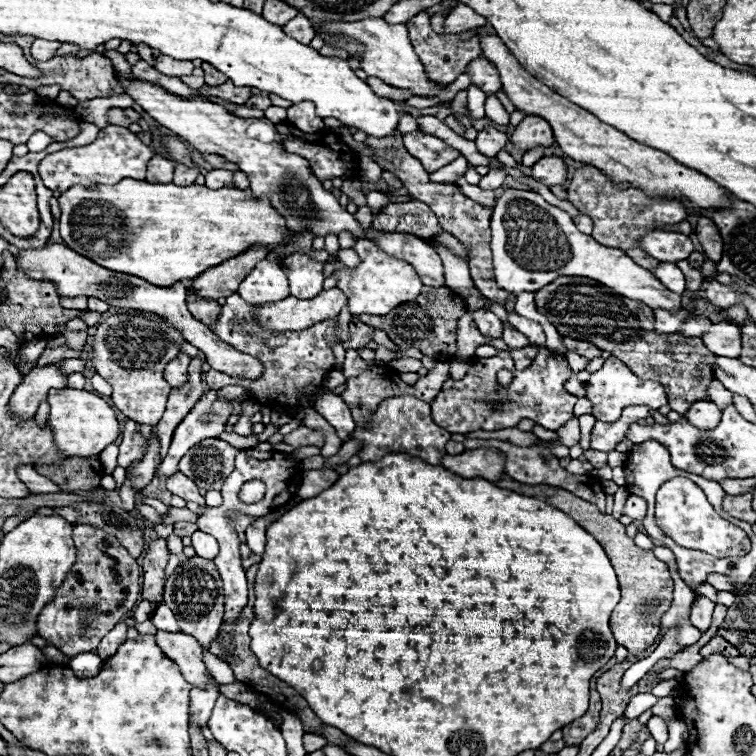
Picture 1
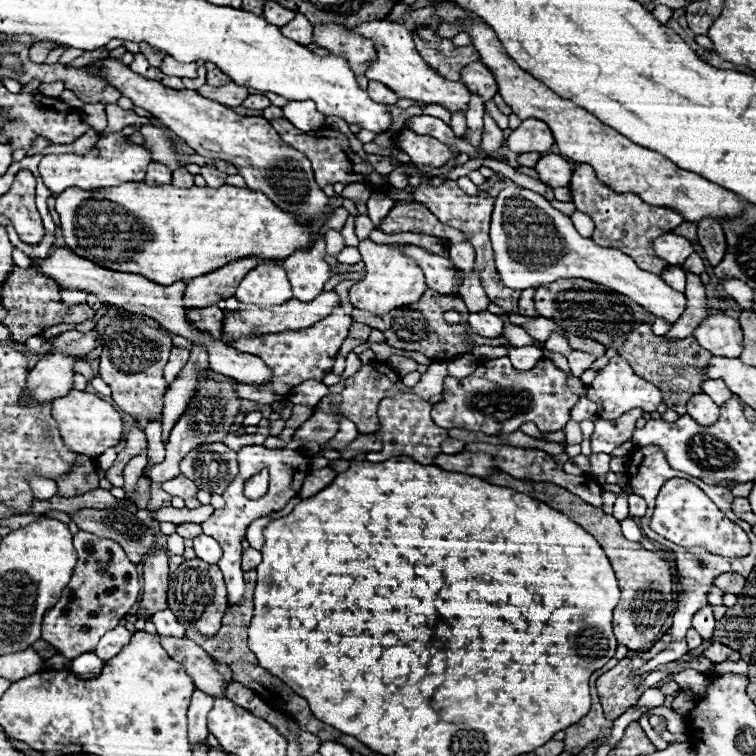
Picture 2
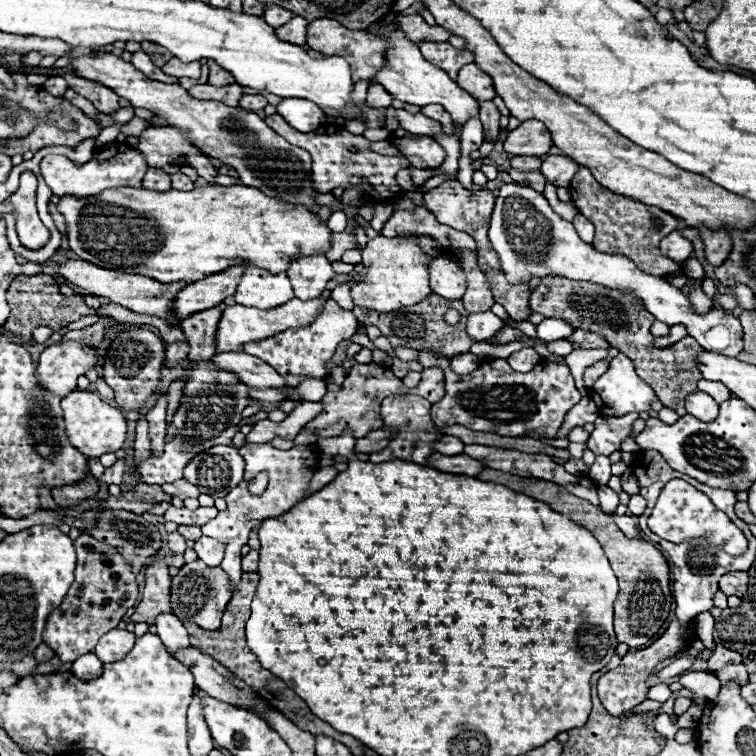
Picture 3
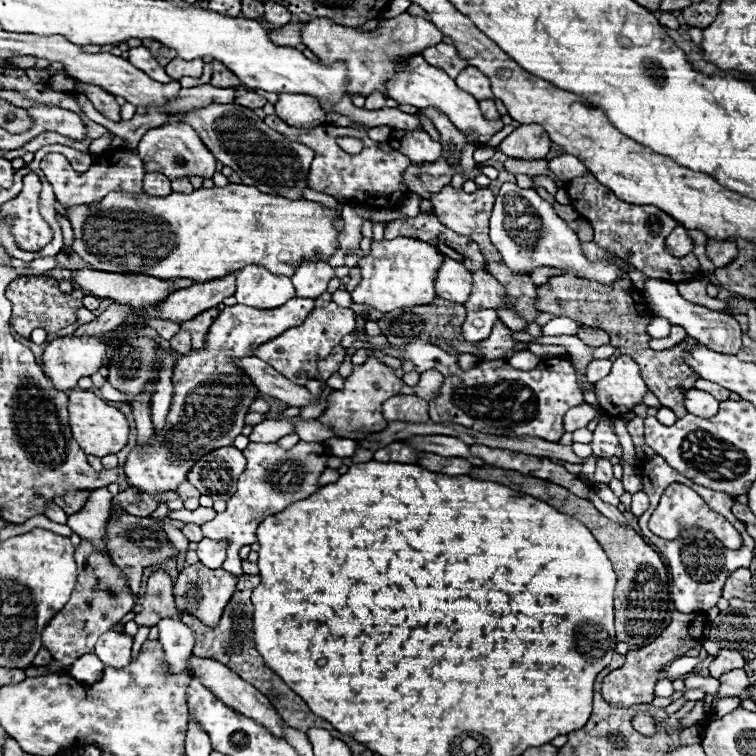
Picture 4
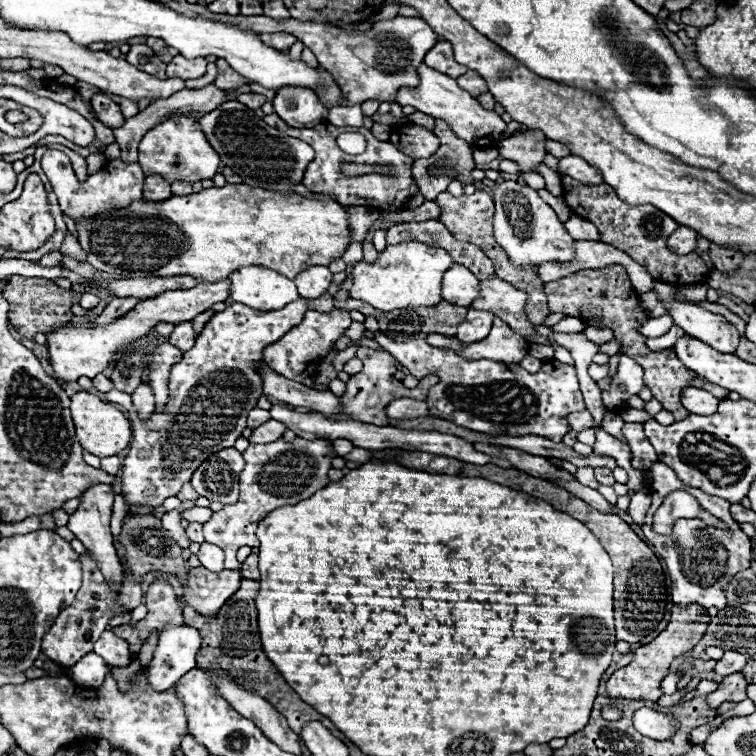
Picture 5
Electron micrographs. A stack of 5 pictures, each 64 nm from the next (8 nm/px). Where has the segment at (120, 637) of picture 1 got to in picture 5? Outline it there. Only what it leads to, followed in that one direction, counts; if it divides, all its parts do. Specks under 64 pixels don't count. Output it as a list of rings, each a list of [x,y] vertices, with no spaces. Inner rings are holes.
[[[104,632],[100,640],[94,644],[94,652],[102,656],[110,666],[124,668],[130,664],[130,652],[128,652],[128,642],[118,638],[112,632]]]

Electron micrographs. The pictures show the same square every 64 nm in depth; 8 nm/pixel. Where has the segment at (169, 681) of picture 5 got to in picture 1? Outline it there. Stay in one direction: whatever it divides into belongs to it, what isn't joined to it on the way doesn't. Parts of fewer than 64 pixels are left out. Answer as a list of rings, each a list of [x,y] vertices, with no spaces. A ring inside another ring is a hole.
[[[160,604],[154,614],[152,614],[152,622],[158,630],[164,630],[164,632],[180,632],[178,628],[178,622],[176,622],[176,616],[174,612],[166,606],[166,604]]]

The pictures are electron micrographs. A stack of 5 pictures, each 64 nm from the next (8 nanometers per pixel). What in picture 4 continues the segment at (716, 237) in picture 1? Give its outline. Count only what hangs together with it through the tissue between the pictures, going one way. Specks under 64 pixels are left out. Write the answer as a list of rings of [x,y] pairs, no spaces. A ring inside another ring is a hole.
[[[708,238],[706,252],[716,268],[724,268],[736,258],[736,244],[734,242],[716,242],[716,240]]]

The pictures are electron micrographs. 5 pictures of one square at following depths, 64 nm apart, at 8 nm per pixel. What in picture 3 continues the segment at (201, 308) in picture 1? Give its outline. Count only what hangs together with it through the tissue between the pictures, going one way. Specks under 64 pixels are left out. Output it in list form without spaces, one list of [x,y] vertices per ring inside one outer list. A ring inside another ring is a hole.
[[[210,308],[204,312],[196,312],[180,322],[180,328],[190,342],[188,360],[208,360],[214,354],[214,334],[220,316],[220,308]],[[180,378],[180,380],[174,380],[174,382],[170,384],[170,390],[168,390],[168,422],[172,420],[172,416],[174,416],[176,408],[178,408],[178,404],[180,404],[182,384],[184,384],[182,378]]]

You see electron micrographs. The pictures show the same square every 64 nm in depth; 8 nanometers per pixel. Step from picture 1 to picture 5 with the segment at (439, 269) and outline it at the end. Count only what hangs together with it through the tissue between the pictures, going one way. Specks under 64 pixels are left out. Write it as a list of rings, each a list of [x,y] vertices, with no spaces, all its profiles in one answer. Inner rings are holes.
[[[454,264],[442,280],[442,298],[456,306],[468,308],[480,296],[480,280],[462,264]]]

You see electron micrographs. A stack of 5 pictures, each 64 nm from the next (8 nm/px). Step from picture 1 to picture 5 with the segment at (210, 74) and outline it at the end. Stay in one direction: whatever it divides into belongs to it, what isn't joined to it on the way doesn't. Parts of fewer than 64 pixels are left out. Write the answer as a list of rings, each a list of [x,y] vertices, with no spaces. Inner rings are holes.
[[[218,58],[216,66],[218,66],[218,78],[216,78],[214,86],[218,86],[220,90],[234,90],[234,88],[248,84],[248,80],[244,80],[244,76],[240,76],[238,72],[232,72],[232,68],[228,68],[226,60]]]

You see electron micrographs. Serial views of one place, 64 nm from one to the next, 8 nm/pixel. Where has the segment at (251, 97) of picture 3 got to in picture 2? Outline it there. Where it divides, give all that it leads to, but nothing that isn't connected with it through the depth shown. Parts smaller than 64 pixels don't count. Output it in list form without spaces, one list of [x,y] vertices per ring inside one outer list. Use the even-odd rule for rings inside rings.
[[[248,96],[244,102],[242,102],[244,108],[252,108],[252,110],[264,110],[270,106],[270,100],[266,96]]]

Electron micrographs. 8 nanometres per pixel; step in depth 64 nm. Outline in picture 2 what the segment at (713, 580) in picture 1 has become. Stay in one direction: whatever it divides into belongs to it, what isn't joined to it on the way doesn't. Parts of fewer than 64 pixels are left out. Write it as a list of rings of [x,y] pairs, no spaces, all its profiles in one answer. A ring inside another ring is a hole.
[[[724,573],[714,580],[714,586],[724,590],[726,594],[742,594],[746,578],[740,574]]]

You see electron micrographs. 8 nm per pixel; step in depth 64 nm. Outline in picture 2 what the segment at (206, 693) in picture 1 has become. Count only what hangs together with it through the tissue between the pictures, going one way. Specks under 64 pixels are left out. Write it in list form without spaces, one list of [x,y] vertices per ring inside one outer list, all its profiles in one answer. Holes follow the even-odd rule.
[[[194,690],[192,702],[188,708],[188,738],[190,738],[192,748],[196,748],[200,744],[208,746],[206,740],[208,740],[210,732],[206,728],[206,716],[208,716],[208,710],[212,708],[212,702],[214,702],[212,696]]]

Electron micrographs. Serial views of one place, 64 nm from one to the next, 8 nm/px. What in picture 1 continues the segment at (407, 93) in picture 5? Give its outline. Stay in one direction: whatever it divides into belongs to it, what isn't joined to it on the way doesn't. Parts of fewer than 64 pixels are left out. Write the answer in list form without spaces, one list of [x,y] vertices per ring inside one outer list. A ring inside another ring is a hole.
[[[366,18],[360,22],[324,22],[316,26],[316,30],[328,32],[328,34],[342,34],[352,40],[360,40],[366,46],[360,58],[360,66],[366,70],[368,76],[376,76],[388,86],[404,88],[412,92],[414,96],[422,96],[422,98],[440,96],[442,90],[446,88],[446,86],[438,86],[434,80],[428,80],[426,70],[420,64],[420,58],[416,56],[410,44],[408,28],[404,24],[388,24],[384,18]]]

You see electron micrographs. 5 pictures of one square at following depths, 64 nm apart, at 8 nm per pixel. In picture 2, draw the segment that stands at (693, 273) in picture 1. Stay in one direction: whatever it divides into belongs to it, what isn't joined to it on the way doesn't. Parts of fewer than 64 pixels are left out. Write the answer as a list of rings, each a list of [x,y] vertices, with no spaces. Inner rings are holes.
[[[688,274],[686,276],[688,282],[686,282],[686,298],[688,298],[688,306],[686,306],[686,312],[684,316],[680,318],[680,322],[672,324],[672,330],[664,336],[664,338],[680,338],[680,336],[692,336],[694,328],[700,324],[702,318],[708,316],[708,296],[706,296],[706,288],[704,284],[700,282],[700,276],[694,276],[694,274]]]

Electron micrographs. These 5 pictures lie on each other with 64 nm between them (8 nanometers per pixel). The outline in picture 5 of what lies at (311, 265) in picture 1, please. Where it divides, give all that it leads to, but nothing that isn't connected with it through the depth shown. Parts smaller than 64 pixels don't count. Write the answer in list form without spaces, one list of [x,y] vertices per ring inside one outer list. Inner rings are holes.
[[[310,266],[308,270],[300,272],[294,282],[302,298],[308,298],[308,300],[320,298],[322,294],[326,294],[332,282],[332,272],[326,266]]]

